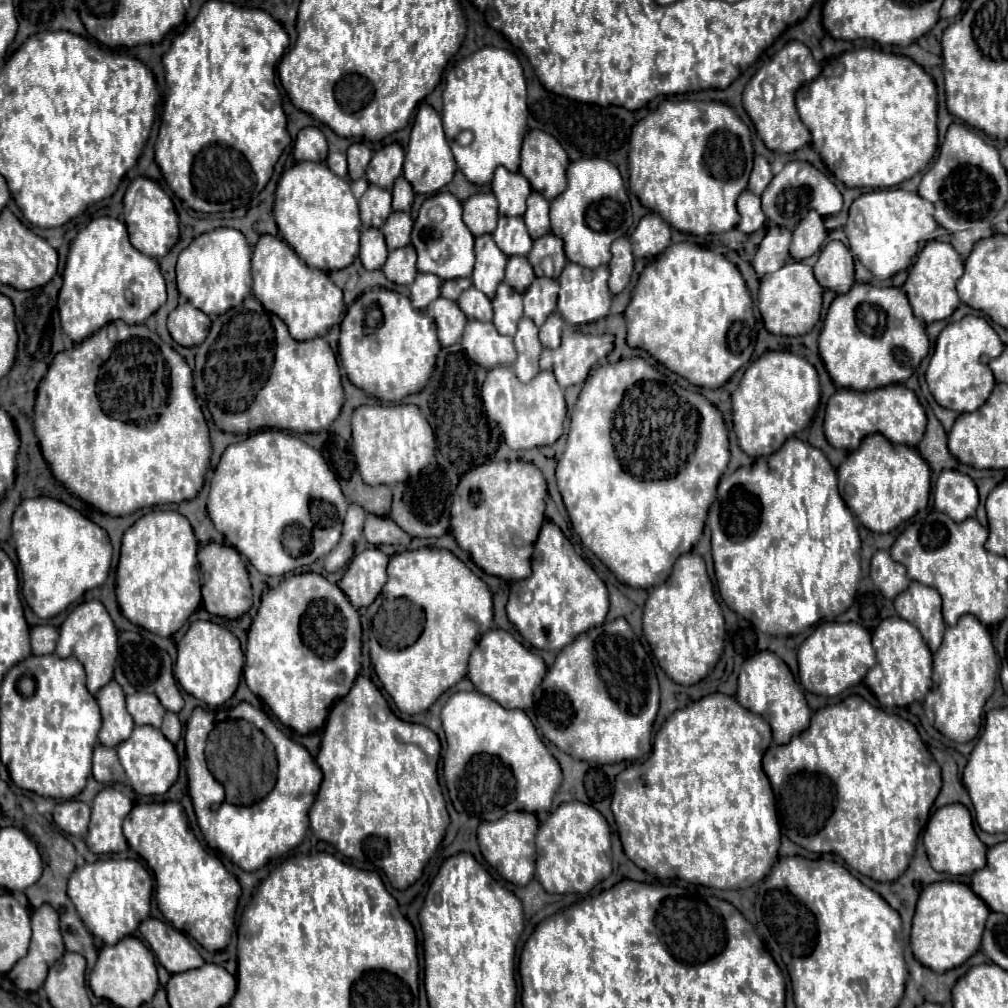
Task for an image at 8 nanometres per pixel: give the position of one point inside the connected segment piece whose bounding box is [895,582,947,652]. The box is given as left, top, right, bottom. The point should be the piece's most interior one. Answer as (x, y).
(921, 605)

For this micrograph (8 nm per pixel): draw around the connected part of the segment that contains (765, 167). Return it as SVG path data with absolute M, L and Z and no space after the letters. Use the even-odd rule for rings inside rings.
M755 156L753 162L753 172L749 178L749 190L757 196L761 196L761 192L767 188L767 184L771 182L773 174L771 174L771 166L763 156Z

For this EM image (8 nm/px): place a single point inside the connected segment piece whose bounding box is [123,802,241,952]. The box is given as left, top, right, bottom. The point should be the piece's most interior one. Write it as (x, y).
(196, 894)

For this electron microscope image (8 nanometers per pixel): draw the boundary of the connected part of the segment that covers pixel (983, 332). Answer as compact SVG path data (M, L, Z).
M965 316L963 320L945 326L937 338L935 352L931 356L931 362L925 374L929 390L937 400L937 404L943 408L955 410L959 414L975 412L989 398L995 386L993 374L989 366L981 362L981 358L983 356L995 358L1001 352L1003 352L1003 342L999 340L997 332L987 324L985 318Z

